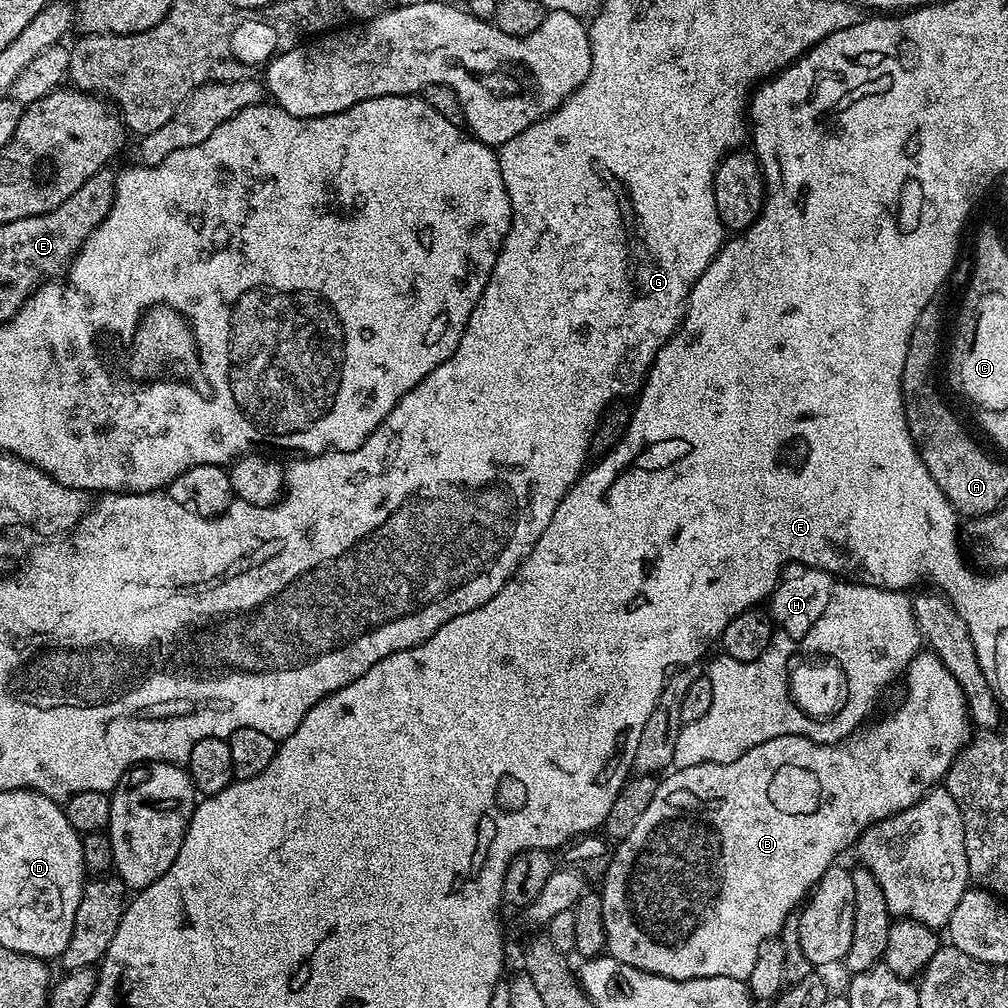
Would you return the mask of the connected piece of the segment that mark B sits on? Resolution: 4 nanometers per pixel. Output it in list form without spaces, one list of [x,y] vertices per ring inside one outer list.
[[[932,651],[917,652],[916,657],[909,662],[903,680],[904,701],[885,720],[872,725],[869,723],[863,730],[838,744],[816,744],[804,736],[779,736],[746,750],[742,758],[729,764],[699,764],[669,771],[659,781],[650,806],[638,818],[634,830],[615,845],[616,853],[604,872],[604,885],[599,885],[607,955],[613,956],[618,962],[626,962],[626,966],[634,966],[650,974],[669,976],[675,980],[725,976],[747,981],[750,970],[754,970],[758,950],[768,940],[779,937],[785,918],[801,907],[802,901],[816,887],[824,871],[837,863],[836,855],[847,848],[849,851],[867,828],[914,806],[929,788],[939,785],[956,761],[956,756],[968,743],[970,717],[964,695],[954,674],[950,674],[950,670],[942,666],[942,662]]]

